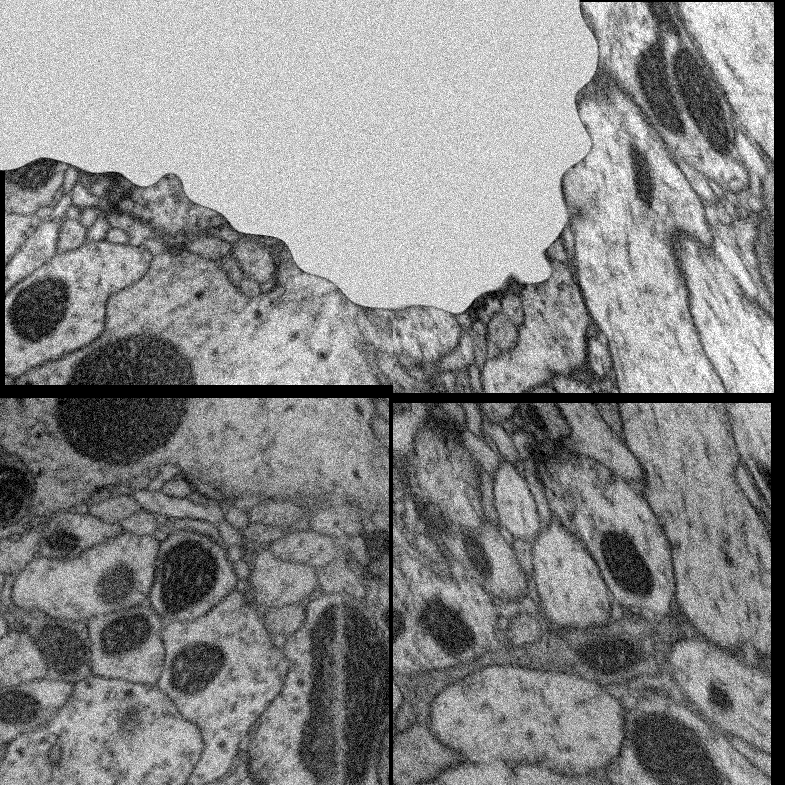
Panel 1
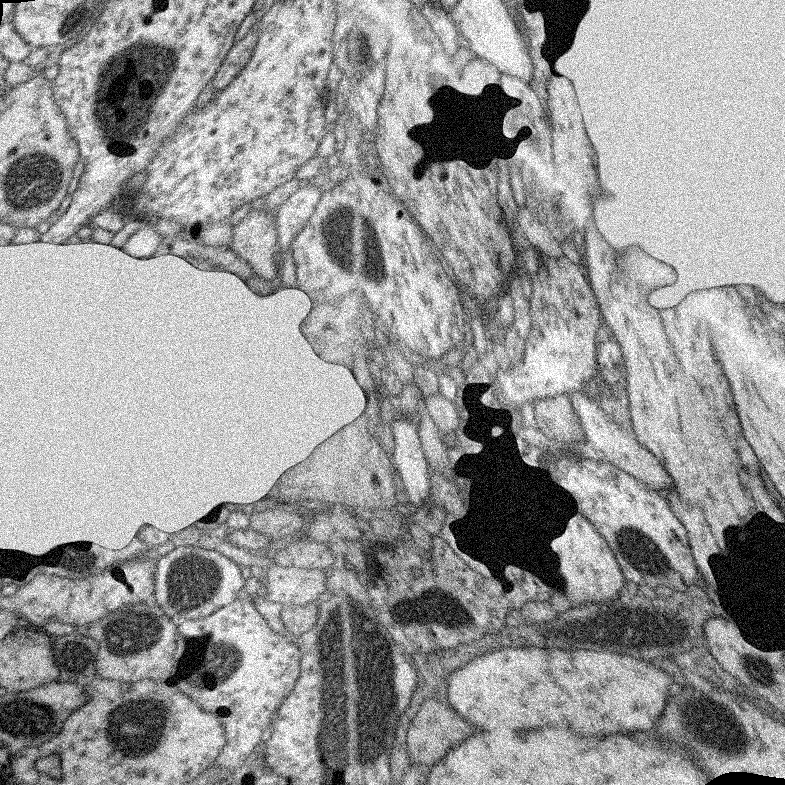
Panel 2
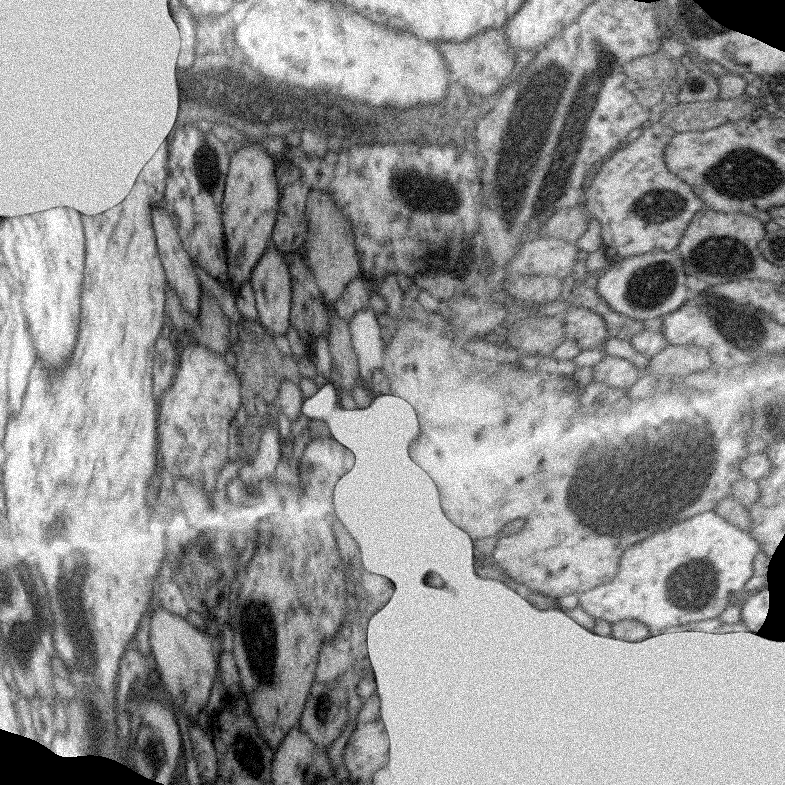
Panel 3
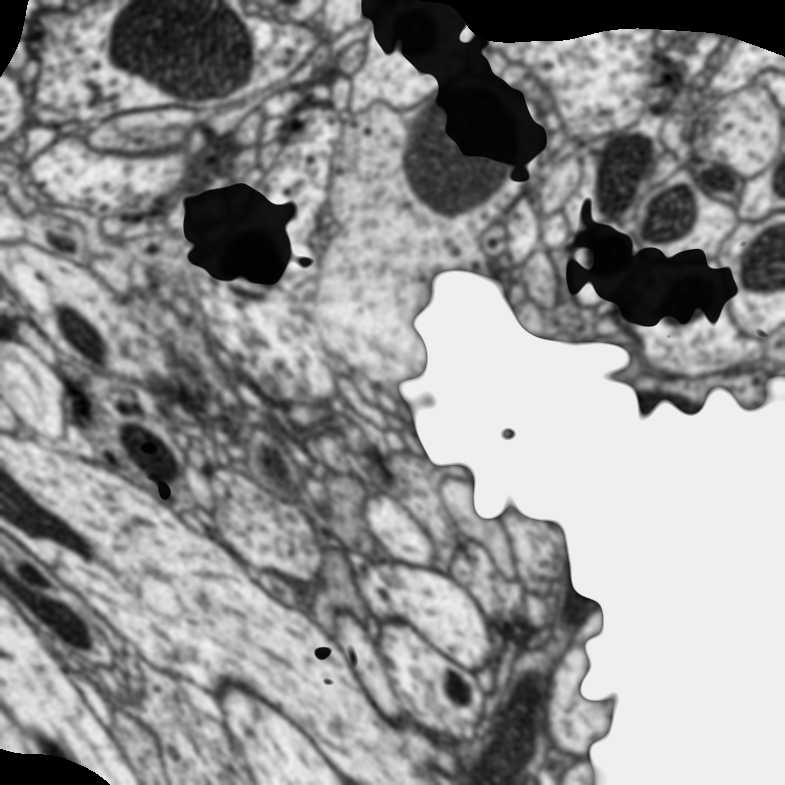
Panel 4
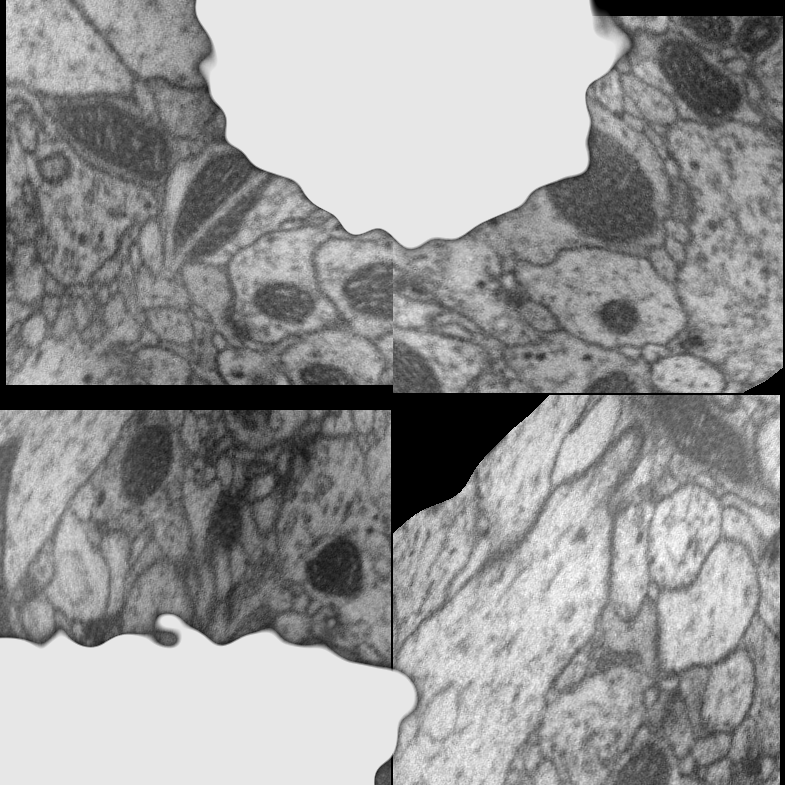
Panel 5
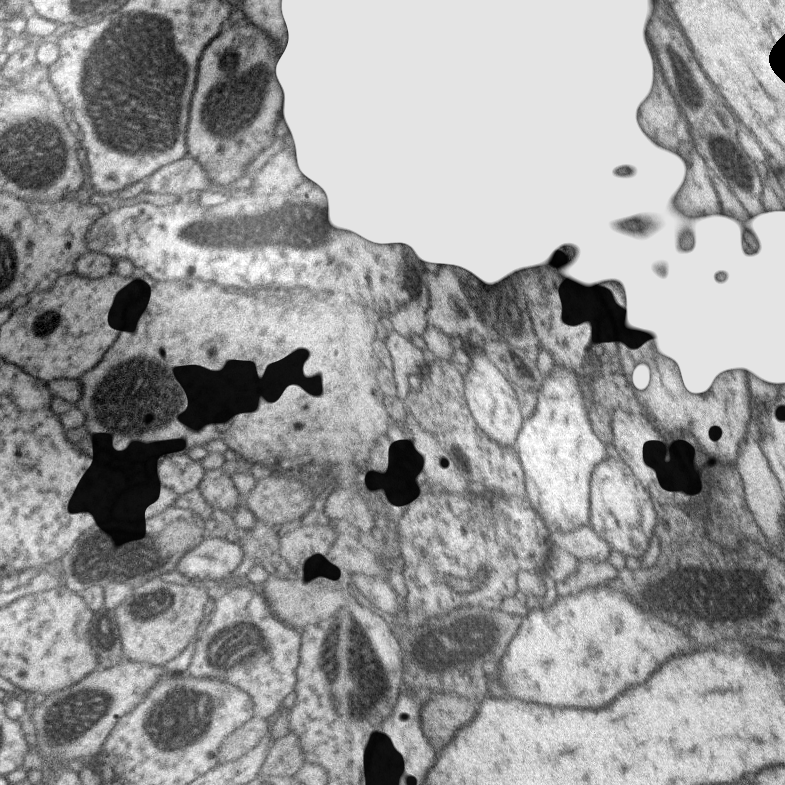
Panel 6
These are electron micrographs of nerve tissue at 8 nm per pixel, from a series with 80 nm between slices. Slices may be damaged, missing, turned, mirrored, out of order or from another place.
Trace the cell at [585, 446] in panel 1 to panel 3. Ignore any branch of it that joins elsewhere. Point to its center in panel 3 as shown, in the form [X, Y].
[179, 272]

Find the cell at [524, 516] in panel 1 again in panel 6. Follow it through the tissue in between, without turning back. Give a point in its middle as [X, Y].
[494, 403]

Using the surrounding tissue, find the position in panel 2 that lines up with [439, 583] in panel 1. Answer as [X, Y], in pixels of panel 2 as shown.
[445, 582]

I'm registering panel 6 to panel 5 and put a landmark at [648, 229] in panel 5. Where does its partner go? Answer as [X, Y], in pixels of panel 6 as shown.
[77, 403]

